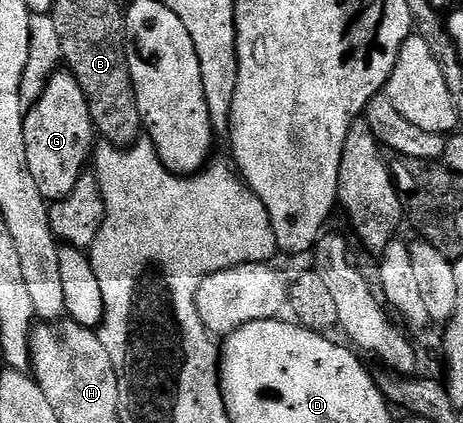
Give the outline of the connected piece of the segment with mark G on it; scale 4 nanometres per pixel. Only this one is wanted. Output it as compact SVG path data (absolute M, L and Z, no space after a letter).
M56 72L47 82L43 94L26 111L23 120L25 156L29 156L29 172L41 188L48 203L61 202L77 188L77 180L88 169L97 142L97 131L85 92L70 72Z

